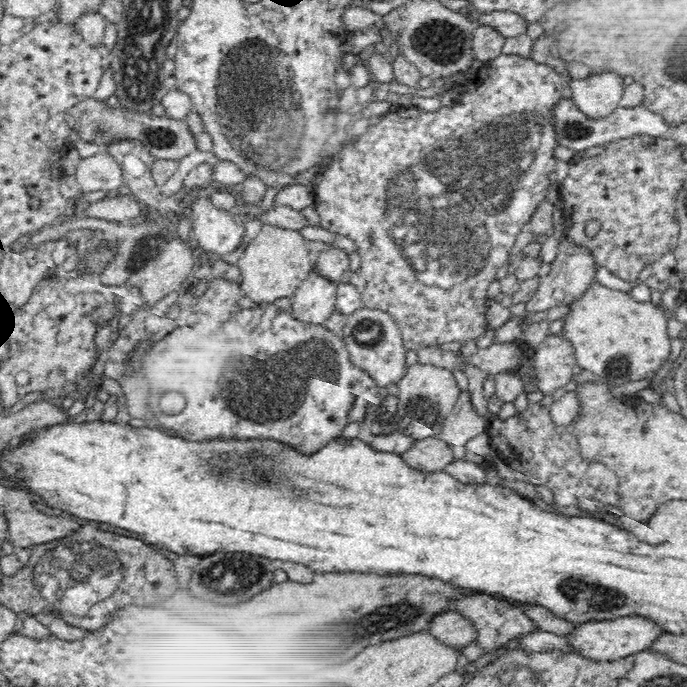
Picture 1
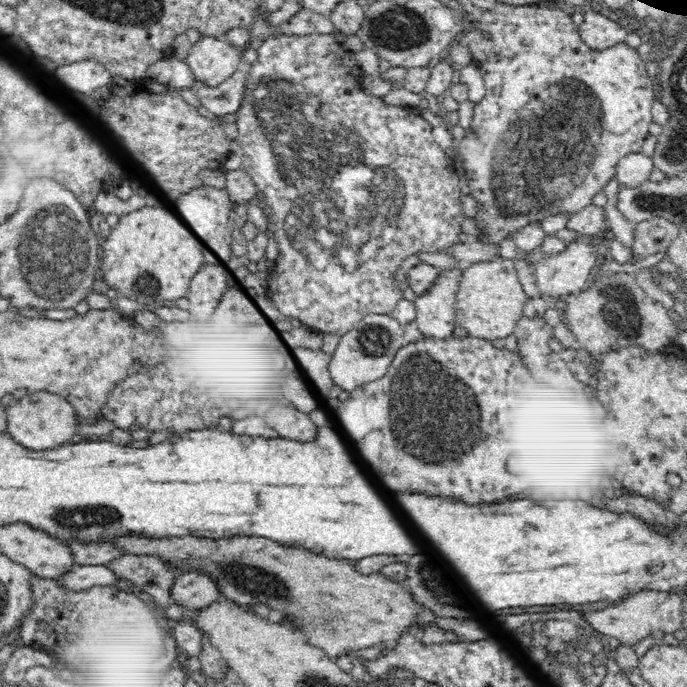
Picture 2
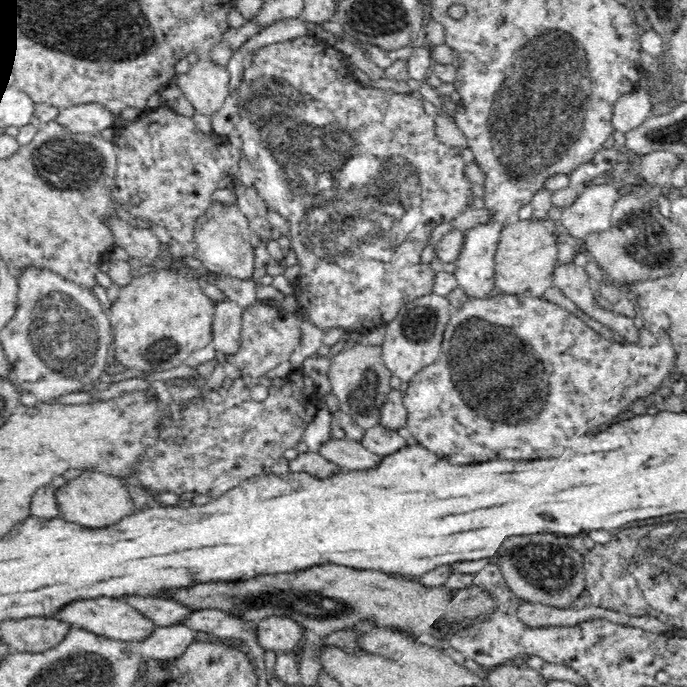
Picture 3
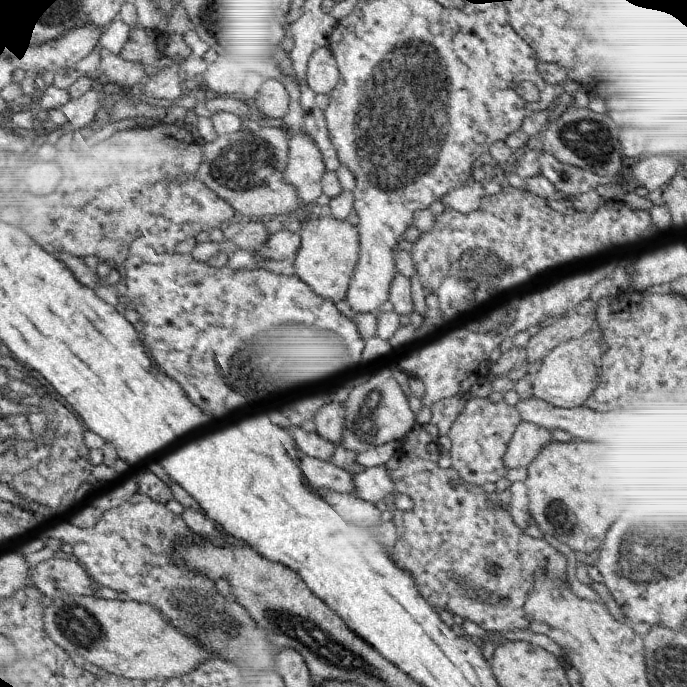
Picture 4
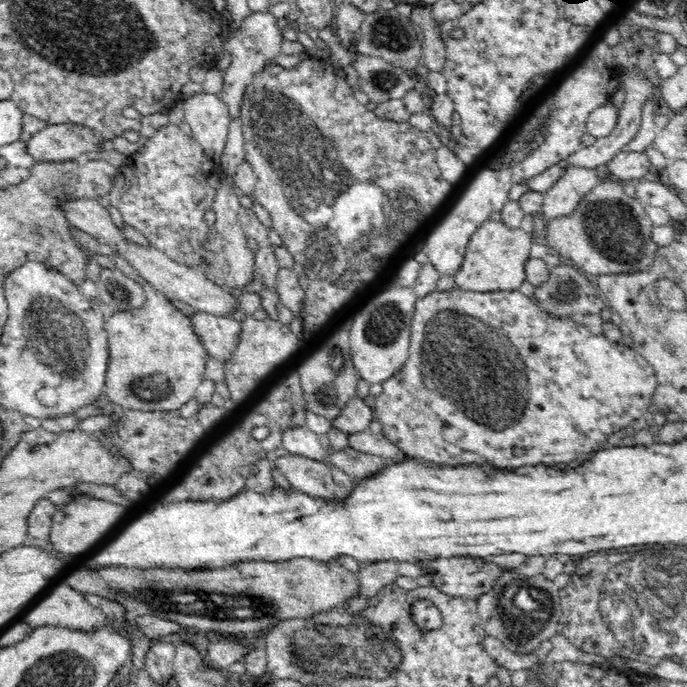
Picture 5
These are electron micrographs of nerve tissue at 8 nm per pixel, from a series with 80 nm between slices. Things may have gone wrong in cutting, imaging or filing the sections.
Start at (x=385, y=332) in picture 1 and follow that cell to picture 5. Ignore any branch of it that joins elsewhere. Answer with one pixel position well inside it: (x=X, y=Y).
(x=382, y=325)

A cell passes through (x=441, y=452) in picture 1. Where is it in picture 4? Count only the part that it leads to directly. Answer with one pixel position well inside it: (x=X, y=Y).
(x=327, y=476)

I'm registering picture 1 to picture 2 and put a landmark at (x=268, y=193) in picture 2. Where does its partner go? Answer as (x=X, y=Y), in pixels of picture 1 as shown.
(x=519, y=228)

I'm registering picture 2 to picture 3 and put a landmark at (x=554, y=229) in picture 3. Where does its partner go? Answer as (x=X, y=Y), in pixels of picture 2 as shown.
(x=526, y=274)

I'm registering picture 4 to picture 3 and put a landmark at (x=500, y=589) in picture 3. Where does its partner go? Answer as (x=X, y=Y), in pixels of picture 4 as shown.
(x=125, y=511)

